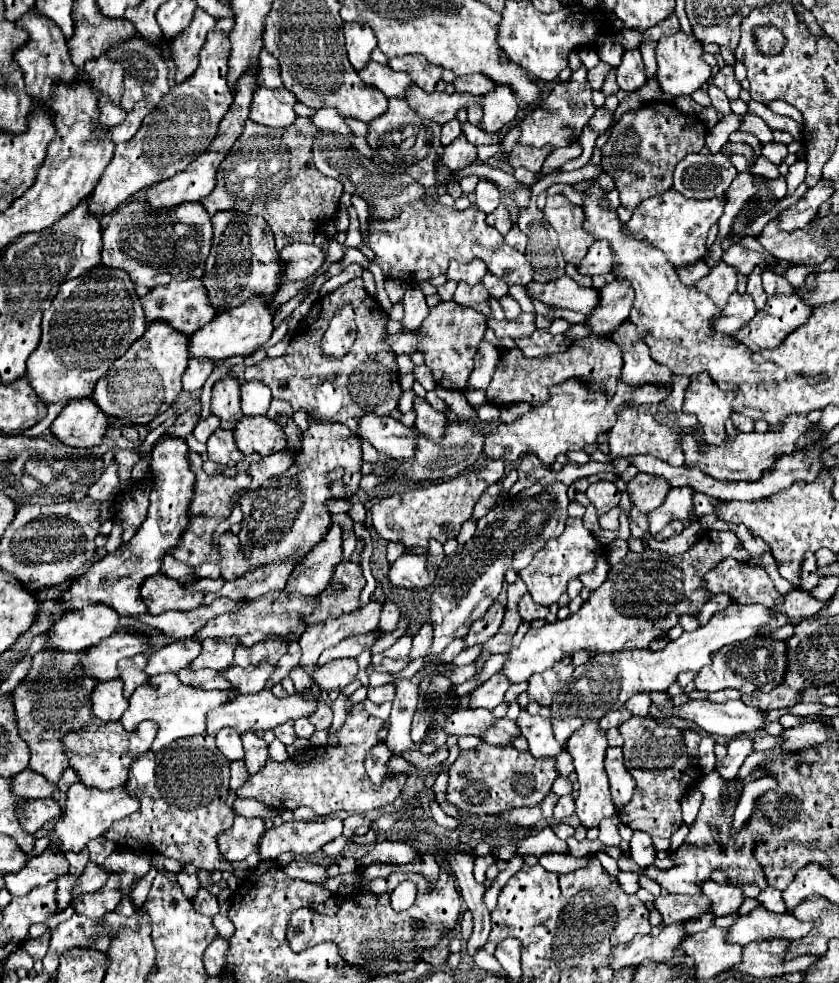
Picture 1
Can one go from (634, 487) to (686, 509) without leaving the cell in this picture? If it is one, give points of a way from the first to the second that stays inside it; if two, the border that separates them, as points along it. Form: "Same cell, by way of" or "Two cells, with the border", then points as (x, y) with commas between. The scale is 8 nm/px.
Two cells, with the border (647, 514), (660, 507), (666, 500), (666, 495), (673, 488)

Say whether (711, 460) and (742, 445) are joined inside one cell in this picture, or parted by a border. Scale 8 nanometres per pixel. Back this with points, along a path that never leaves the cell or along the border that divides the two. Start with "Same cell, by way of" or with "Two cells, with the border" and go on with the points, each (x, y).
Same cell, by way of (727, 450)

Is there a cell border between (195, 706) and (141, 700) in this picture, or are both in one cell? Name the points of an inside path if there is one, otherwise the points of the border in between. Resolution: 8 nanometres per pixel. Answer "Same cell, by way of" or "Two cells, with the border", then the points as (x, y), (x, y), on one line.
Same cell, by way of (169, 707)

